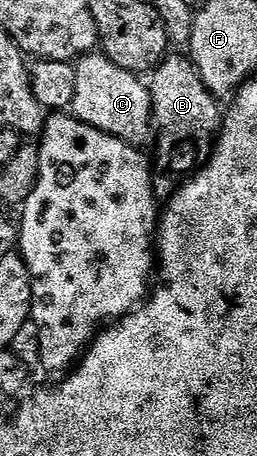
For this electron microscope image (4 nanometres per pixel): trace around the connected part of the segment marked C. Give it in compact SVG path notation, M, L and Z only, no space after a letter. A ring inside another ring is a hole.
M100 50L81 56L75 61L74 67L76 82L71 111L77 120L82 120L106 134L117 136L127 144L144 146L148 139L153 139L152 90L145 81L144 84L140 81L143 79L137 73L127 72Z

